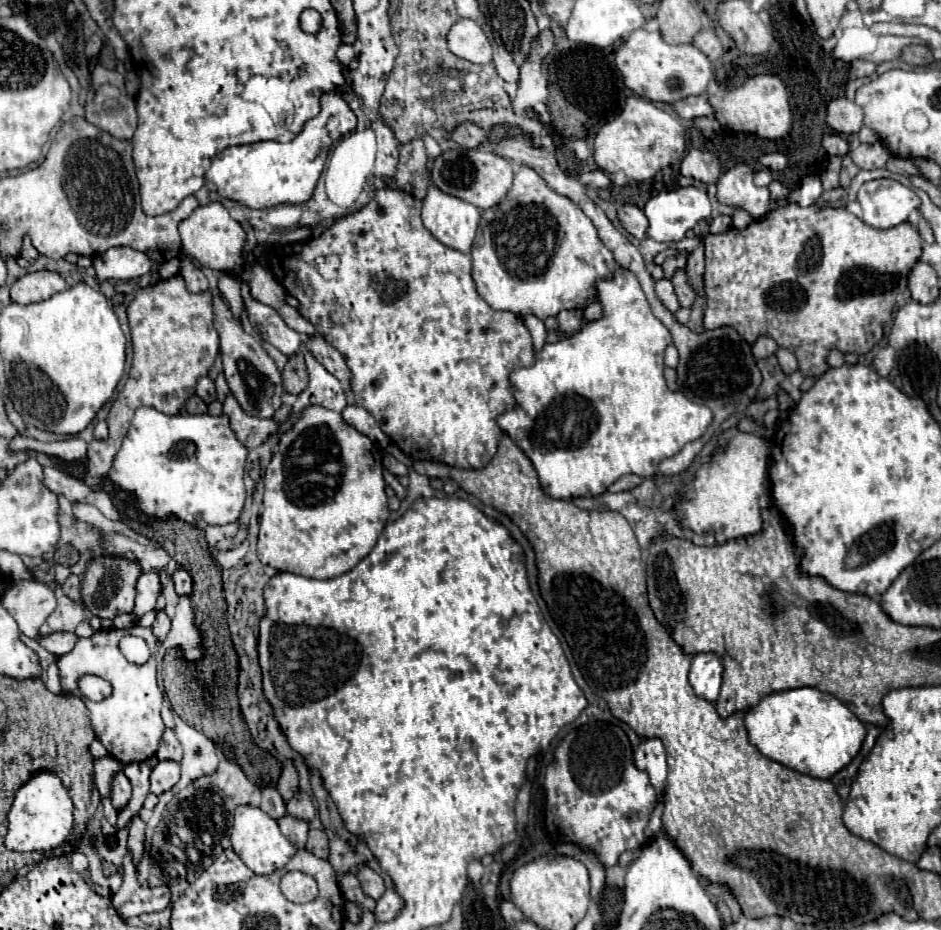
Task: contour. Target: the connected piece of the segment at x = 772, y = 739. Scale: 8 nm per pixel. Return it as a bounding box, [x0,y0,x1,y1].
[745,687,865,779]

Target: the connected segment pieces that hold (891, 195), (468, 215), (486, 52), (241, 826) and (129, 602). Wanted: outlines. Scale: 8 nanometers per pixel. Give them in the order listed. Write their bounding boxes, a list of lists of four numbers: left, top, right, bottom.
[[857,179,921,229],[421,185,481,253],[447,19,491,63],[231,807,295,875],[81,557,141,619]]

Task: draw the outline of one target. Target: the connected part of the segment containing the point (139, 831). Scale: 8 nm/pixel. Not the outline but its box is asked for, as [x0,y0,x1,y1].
[129,815,145,865]

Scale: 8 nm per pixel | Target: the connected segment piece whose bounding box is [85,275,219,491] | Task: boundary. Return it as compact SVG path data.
M173 275L169 279L161 279L149 287L143 287L137 291L135 299L127 305L127 317L129 317L129 327L131 327L131 339L133 339L133 361L131 361L131 371L127 377L125 387L113 401L113 407L107 415L107 425L109 425L109 437L105 441L93 441L87 451L87 477L85 483L93 489L99 491L99 481L107 477L113 459L121 447L121 441L131 425L133 413L137 407L153 407L165 415L177 415L187 399L195 393L197 379L207 375L211 365L215 363L215 357L219 353L219 335L213 325L213 295L209 291L205 293L189 293L185 289L185 281L181 275Z

